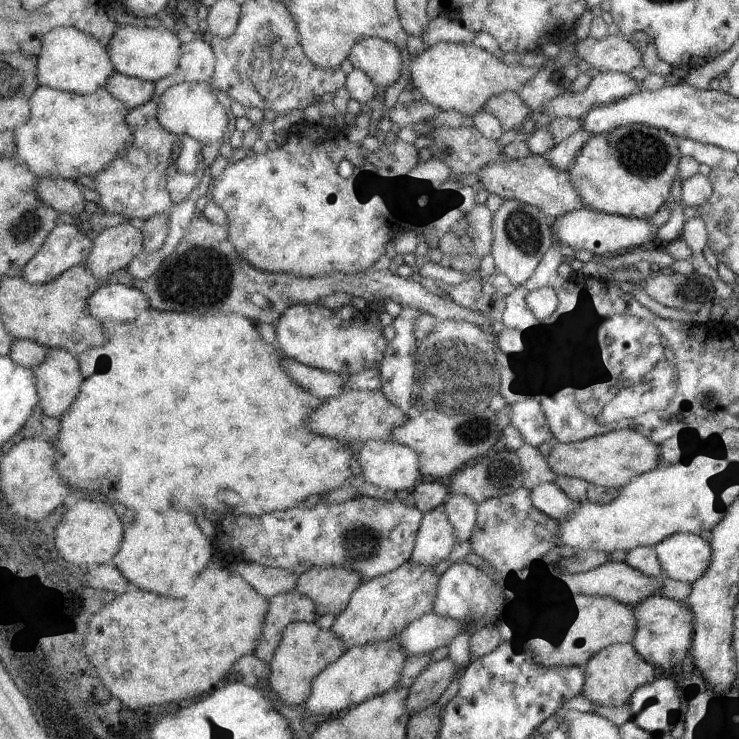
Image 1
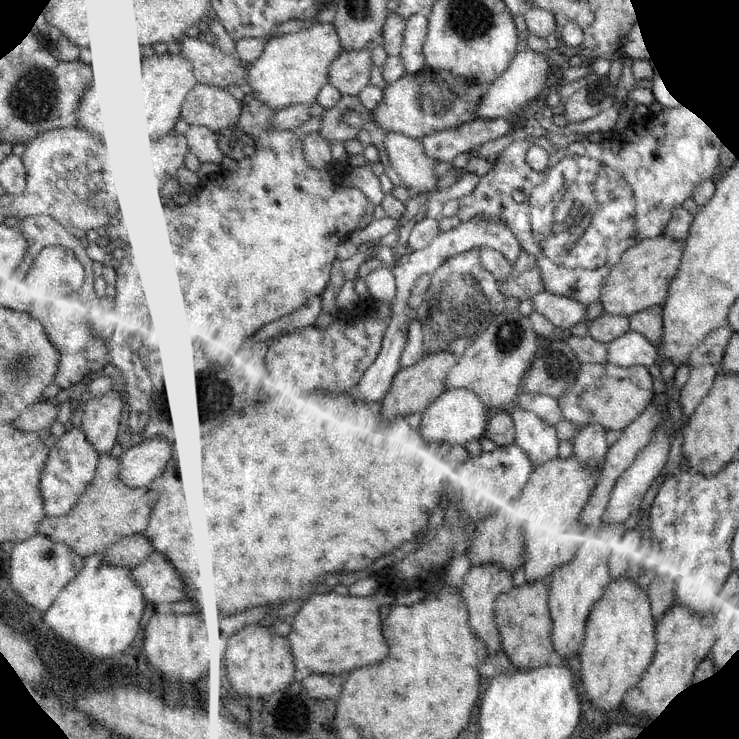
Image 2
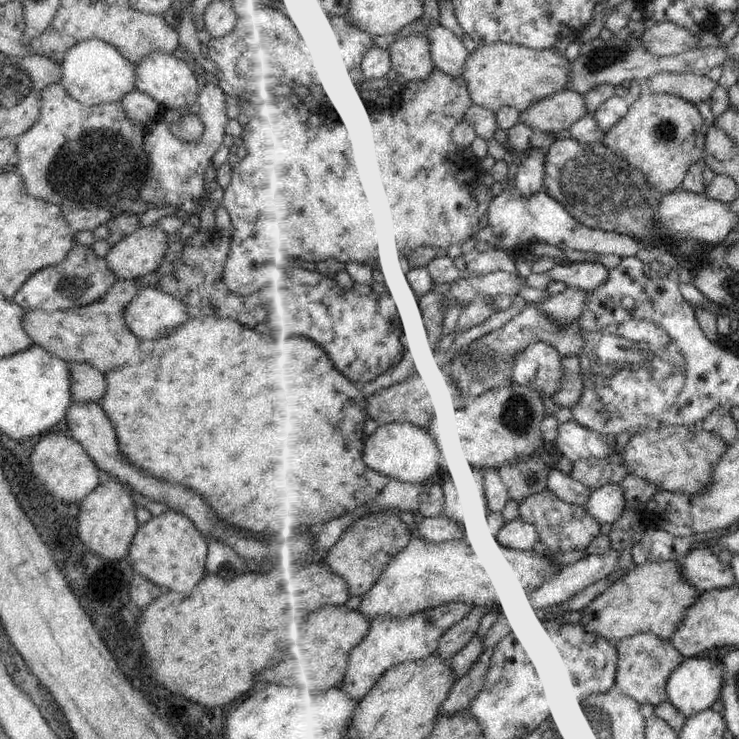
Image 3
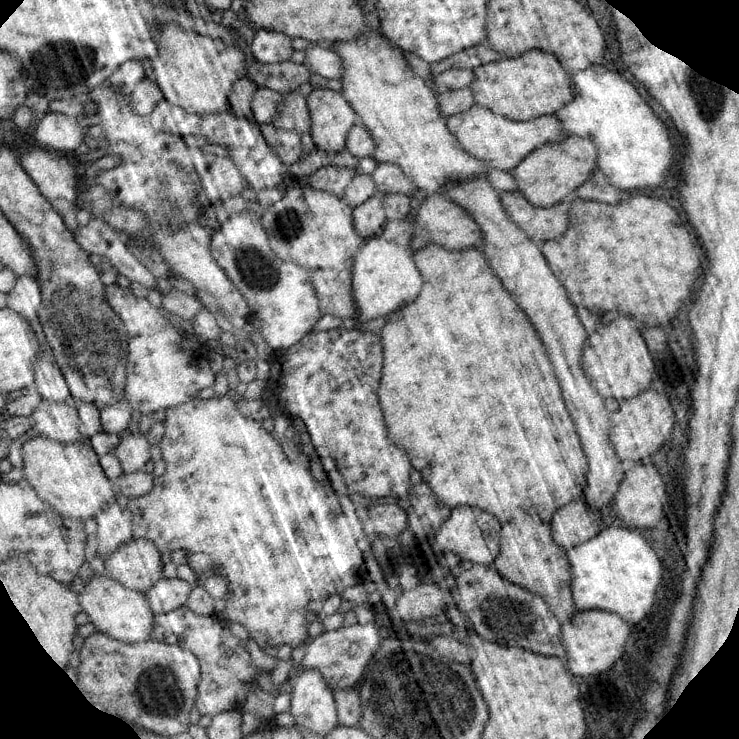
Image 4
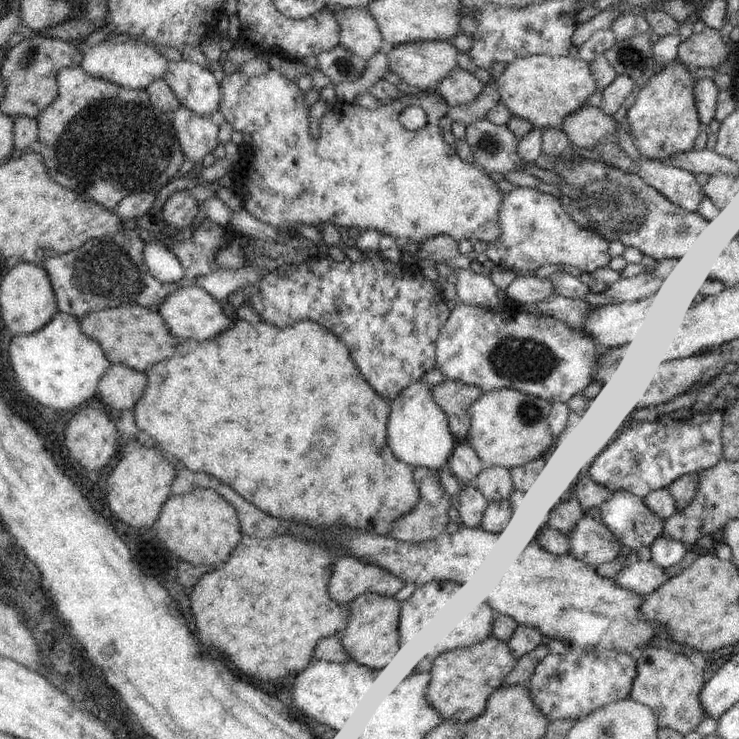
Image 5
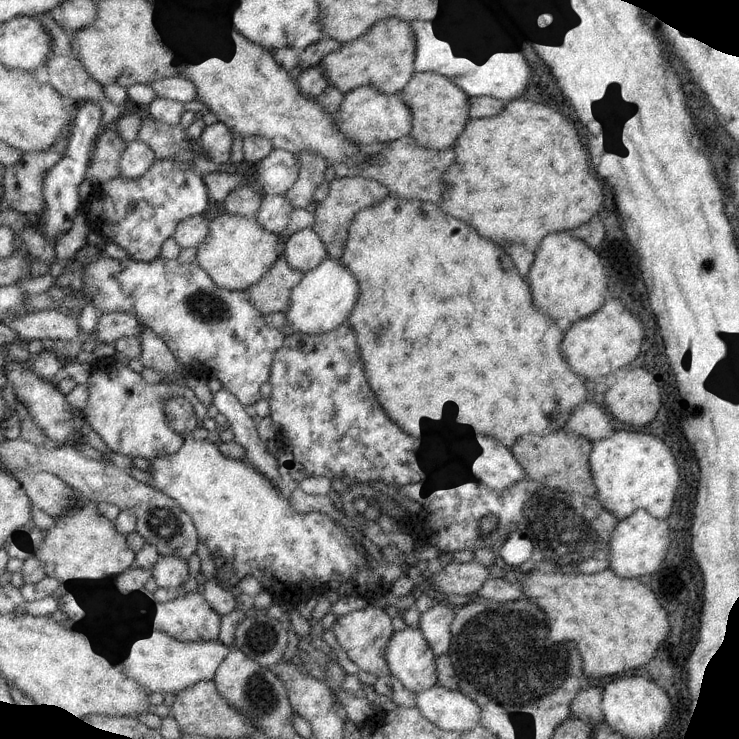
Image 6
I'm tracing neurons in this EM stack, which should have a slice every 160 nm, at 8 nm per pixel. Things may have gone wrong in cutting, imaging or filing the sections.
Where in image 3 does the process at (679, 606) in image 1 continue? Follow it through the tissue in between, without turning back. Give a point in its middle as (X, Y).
(727, 616)

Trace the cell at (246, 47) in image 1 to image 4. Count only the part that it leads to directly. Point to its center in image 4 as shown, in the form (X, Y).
(228, 674)

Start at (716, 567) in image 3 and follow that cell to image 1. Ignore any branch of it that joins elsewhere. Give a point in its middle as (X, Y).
(616, 580)

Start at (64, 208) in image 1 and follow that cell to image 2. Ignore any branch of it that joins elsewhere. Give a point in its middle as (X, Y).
(38, 415)

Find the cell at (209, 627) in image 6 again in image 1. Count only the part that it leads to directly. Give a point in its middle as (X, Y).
(380, 58)

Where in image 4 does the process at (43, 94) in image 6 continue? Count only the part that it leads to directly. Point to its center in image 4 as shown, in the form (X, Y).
(197, 73)

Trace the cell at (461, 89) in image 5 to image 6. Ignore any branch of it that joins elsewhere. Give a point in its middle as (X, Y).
(170, 569)

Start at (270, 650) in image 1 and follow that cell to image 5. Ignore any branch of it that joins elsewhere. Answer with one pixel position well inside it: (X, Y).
(352, 577)

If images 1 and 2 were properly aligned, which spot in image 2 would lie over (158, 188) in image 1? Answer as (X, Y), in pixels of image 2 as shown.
(88, 359)

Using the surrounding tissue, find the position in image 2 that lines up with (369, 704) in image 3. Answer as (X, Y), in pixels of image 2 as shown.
(603, 629)

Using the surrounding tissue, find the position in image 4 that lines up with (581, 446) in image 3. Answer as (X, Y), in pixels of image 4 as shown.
(275, 172)

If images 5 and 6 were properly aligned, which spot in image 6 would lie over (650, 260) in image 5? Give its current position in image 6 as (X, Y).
(61, 362)

